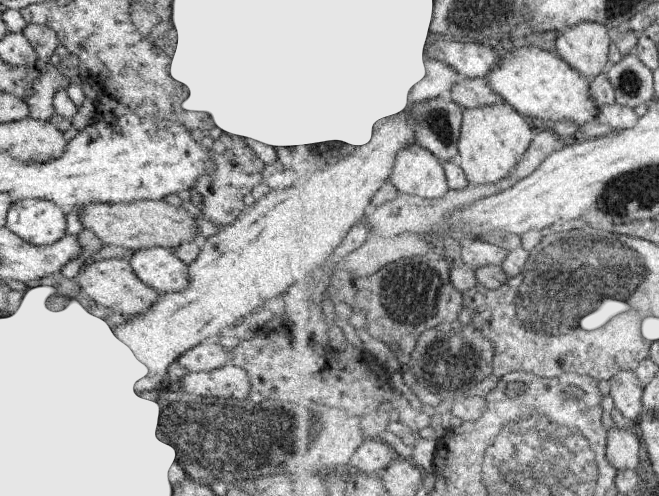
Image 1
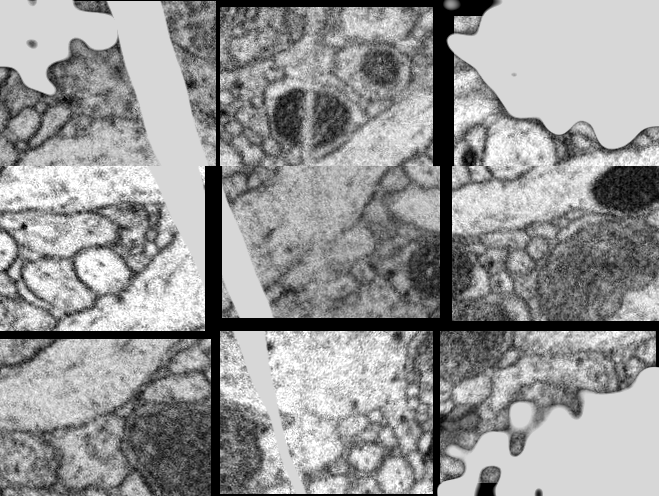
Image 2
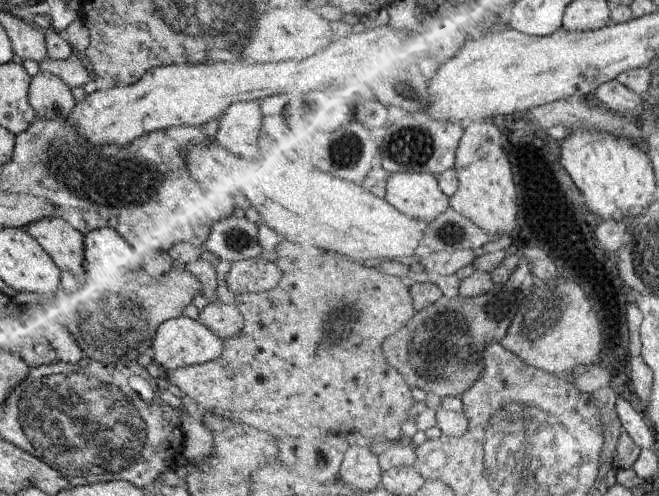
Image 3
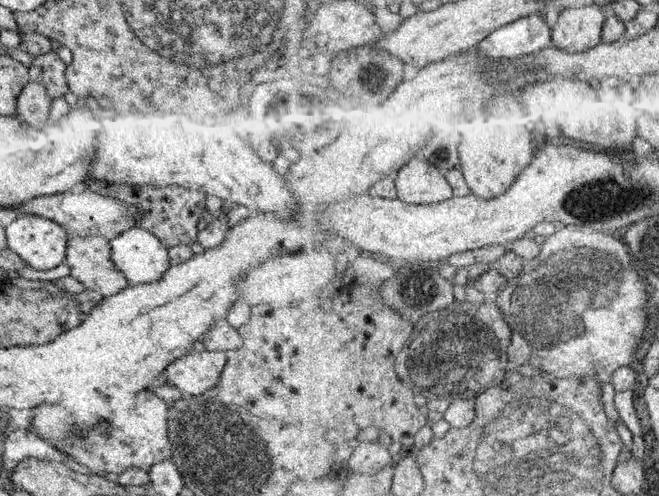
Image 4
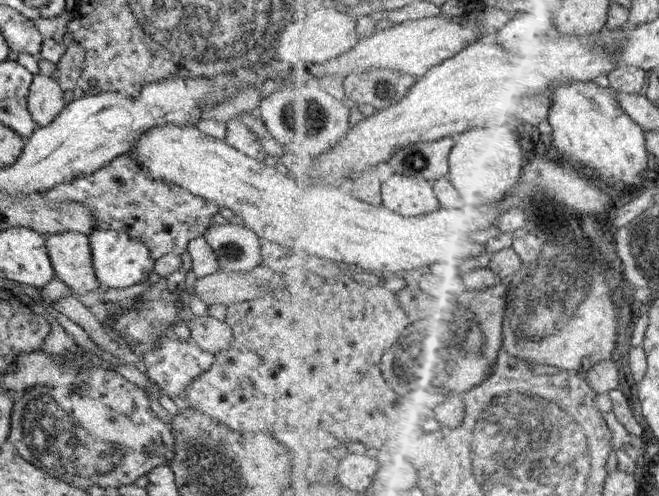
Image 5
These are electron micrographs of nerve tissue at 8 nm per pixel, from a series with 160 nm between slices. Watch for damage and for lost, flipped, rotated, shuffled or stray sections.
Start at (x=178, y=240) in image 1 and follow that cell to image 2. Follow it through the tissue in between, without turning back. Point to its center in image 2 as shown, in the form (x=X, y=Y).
(x=56, y=236)

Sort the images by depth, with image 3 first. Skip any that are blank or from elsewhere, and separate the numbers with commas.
3, 5, 4, 2, 1

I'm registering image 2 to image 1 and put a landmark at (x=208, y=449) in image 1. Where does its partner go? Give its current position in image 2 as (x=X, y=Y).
(x=190, y=460)

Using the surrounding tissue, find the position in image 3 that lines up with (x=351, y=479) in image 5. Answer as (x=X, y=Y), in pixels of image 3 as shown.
(x=359, y=469)

